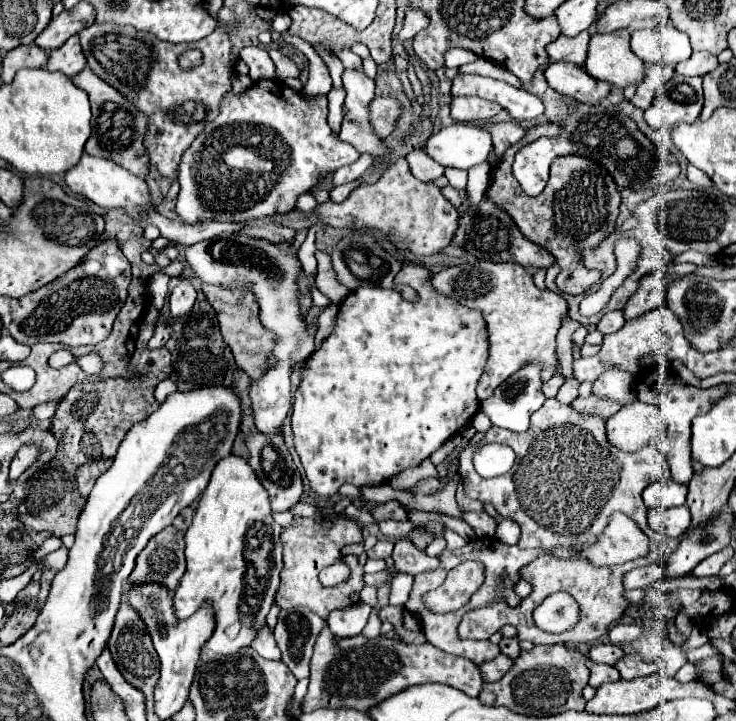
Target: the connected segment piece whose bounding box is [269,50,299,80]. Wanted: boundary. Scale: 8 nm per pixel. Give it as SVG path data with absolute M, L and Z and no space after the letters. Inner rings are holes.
M271 50L269 56L271 56L271 60L275 62L275 68L277 68L279 80L285 80L285 78L289 78L289 76L299 78L299 68L297 68L287 56L283 56L279 50Z

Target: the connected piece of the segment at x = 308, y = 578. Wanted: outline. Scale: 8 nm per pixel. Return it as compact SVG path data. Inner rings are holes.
M293 516L291 528L285 528L281 532L281 544L283 544L283 572L281 572L281 586L275 598L275 604L283 608L291 606L307 606L313 612L317 612L321 618L327 618L333 610L343 610L353 604L359 604L359 590L365 586L363 582L363 566L359 564L357 556L345 556L345 562L351 568L351 578L349 582L335 586L335 588L323 588L319 582L319 572L327 566L331 566L335 560L341 558L341 548L349 544L359 544L363 542L361 528L355 520L347 516L327 516L331 522L331 528L321 526L313 518L303 518L303 516Z

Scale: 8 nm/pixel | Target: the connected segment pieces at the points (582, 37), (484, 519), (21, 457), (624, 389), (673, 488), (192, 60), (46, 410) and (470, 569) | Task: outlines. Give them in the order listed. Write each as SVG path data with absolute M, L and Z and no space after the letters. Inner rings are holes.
M581 32L575 38L569 36L559 36L555 42L547 46L547 54L551 62L573 62L577 66L583 66L587 58L587 46L589 46L589 32Z
M463 512L463 520L475 530L479 538L483 536L495 536L497 522L487 512Z
M35 444L23 446L23 448L17 452L17 456L13 458L13 462L11 462L11 474L9 474L9 478L15 480L19 474L23 474L23 472L37 460L39 452L41 452L41 450L39 450Z
M611 368L607 370L595 384L593 384L593 394L597 398L607 398L609 402L617 402L621 406L631 404L637 400L633 376L629 372Z
M657 480L643 490L643 500L647 508L675 508L685 504L687 486L673 480Z
M196 49L187 50L179 57L179 65L183 69L190 69L198 66L201 62L202 53Z
M53 402L39 404L33 408L33 418L35 420L49 420L55 414L55 408L57 408L57 404L53 404Z
M463 562L447 574L441 588L425 594L425 606L431 612L453 612L469 600L481 582L483 568L479 568L479 562Z

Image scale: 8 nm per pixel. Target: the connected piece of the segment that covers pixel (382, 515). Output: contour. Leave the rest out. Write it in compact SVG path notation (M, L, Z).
M391 500L391 502L385 502L385 504L379 504L373 508L373 516L377 518L377 522L381 520L387 520L387 518L393 518L393 520L407 520L407 508L397 502L397 500Z

